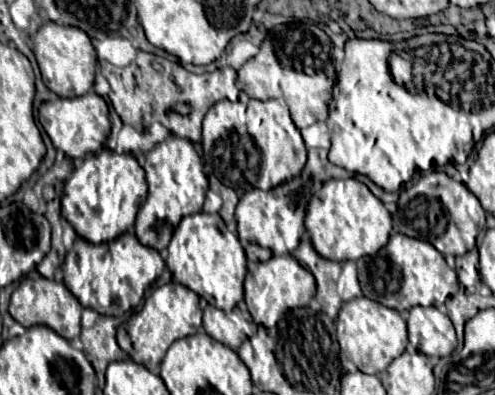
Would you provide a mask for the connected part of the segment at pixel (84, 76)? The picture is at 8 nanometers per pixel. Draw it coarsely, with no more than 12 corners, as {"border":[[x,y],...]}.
{"border":[[49,21],[33,53],[59,97],[93,89],[97,55],[85,31]]}

